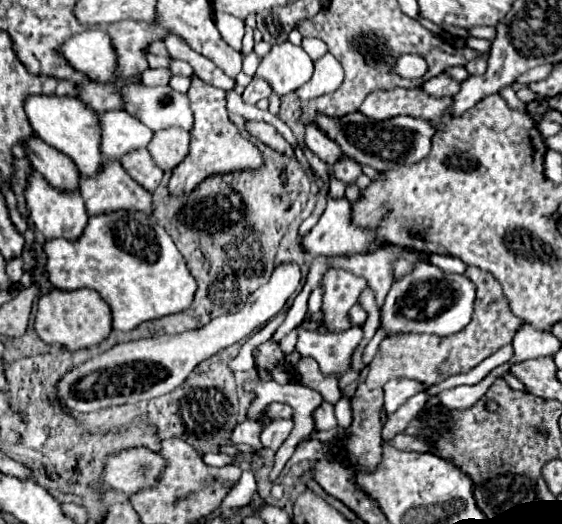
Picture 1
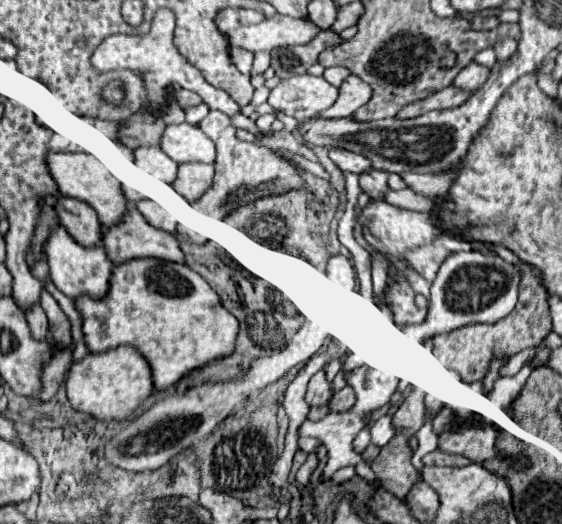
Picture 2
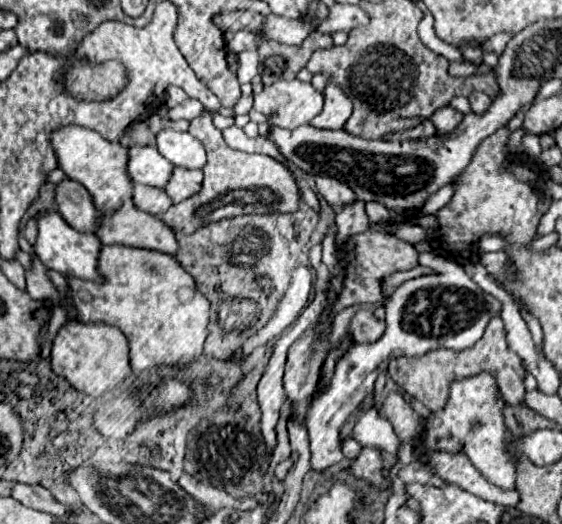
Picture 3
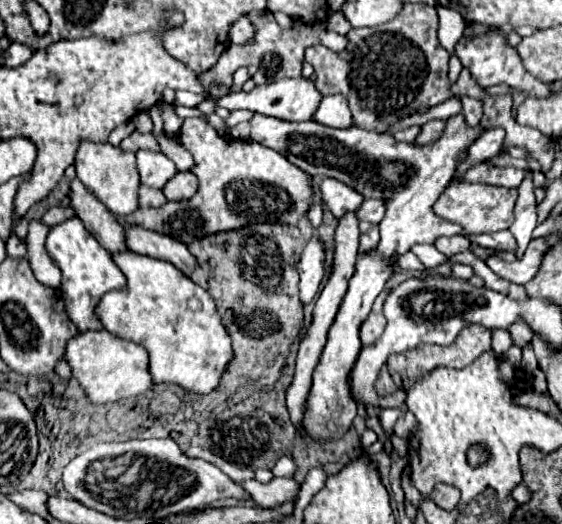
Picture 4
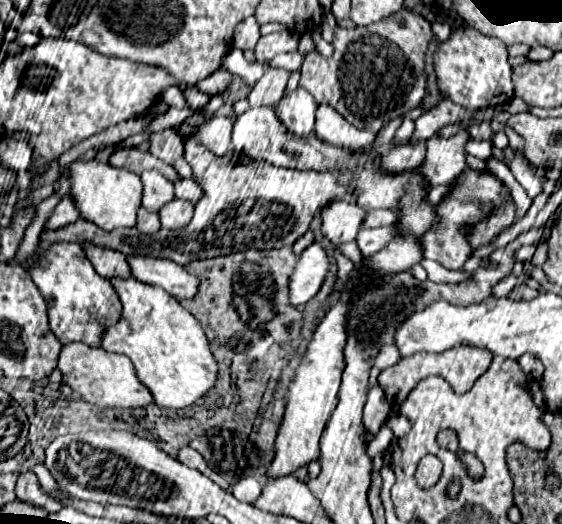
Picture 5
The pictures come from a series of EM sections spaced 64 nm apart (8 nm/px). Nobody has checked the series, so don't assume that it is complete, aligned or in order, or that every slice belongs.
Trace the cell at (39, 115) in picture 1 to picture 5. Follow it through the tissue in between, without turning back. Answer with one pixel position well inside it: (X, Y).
(110, 198)

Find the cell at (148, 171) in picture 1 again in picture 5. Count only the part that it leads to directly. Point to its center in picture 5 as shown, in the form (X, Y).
(147, 221)

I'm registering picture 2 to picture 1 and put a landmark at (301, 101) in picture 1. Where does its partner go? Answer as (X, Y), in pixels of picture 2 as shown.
(323, 121)

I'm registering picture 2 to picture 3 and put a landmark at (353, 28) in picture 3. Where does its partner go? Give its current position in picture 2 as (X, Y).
(364, 22)

